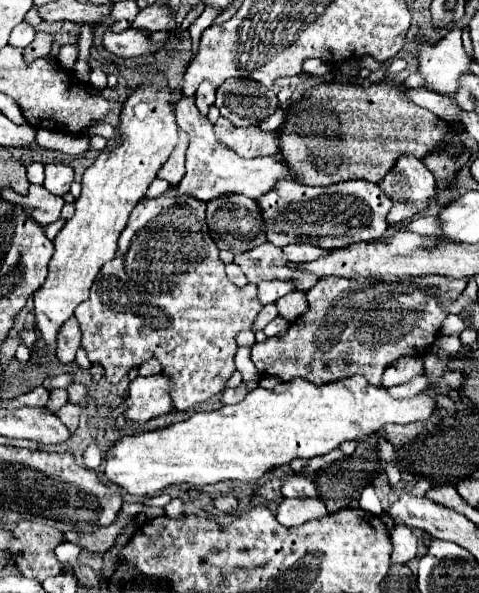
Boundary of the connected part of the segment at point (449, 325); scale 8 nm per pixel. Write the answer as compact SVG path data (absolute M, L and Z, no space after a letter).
M449 314L445 320L443 320L443 328L441 332L447 336L447 334L459 334L463 332L463 322L461 320L455 320L453 314Z

